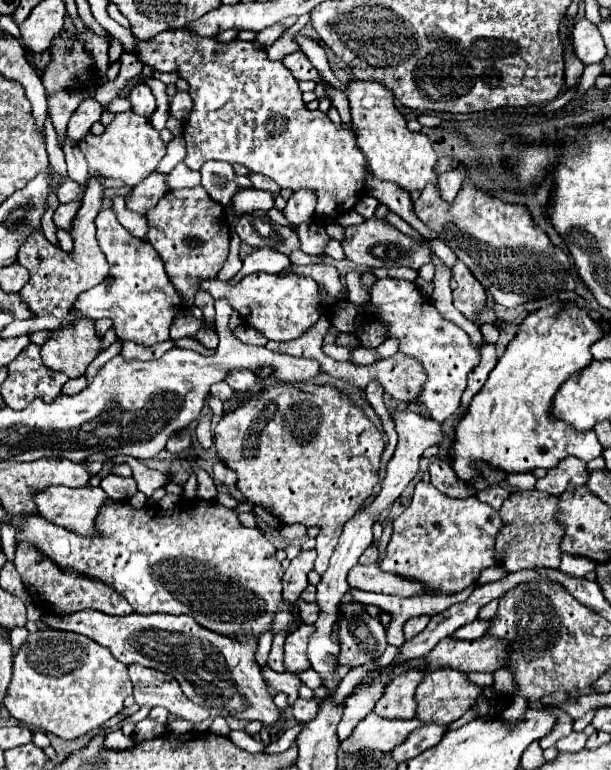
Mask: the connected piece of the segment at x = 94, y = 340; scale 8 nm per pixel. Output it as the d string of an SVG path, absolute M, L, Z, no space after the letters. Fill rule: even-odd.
M79 319L61 331L51 331L51 339L41 347L43 363L63 371L71 379L83 375L101 345L101 337L95 333L93 325L93 321Z

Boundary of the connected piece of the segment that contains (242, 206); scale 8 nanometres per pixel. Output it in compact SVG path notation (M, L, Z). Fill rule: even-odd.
M239 189L237 195L233 197L233 209L237 213L247 213L247 211L269 211L273 209L275 197L271 191L259 191L259 189Z

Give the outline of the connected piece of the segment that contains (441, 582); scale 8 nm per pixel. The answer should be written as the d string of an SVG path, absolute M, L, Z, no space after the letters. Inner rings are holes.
M419 481L415 487L411 505L393 523L393 537L387 545L387 553L381 561L381 569L417 579L425 583L429 589L437 589L439 593L463 591L479 577L479 573L485 567L491 567L497 563L495 561L495 537L497 537L497 531L501 531L501 527L503 527L503 521L499 513L487 503L481 503L477 497L453 499L437 491L431 483Z

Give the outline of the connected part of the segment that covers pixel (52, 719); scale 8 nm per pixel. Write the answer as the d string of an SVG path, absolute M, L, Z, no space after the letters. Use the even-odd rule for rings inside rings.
M39 629L25 639L25 643L13 657L13 679L3 705L23 725L33 725L61 739L77 739L117 715L123 709L123 701L127 695L131 695L131 679L127 675L127 667L119 663L107 647L97 645L85 635Z

